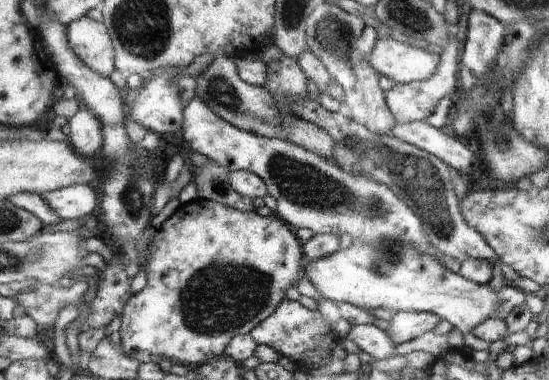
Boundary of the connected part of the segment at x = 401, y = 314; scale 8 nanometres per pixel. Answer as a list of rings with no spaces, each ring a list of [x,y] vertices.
[[[399,311],[389,321],[389,328],[385,332],[398,345],[409,342],[428,330],[433,331],[441,321],[440,316],[425,311]]]

